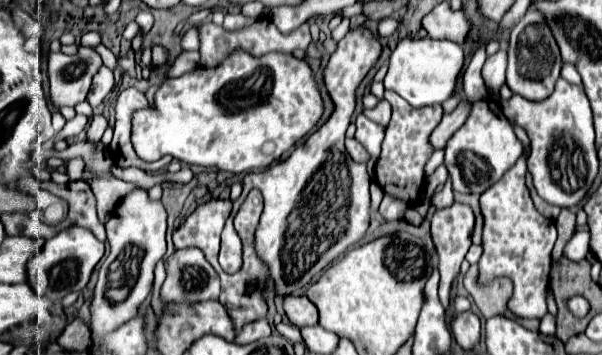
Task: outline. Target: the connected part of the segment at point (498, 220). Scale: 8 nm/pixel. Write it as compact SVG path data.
M522 155L516 165L490 189L480 195L480 209L484 217L484 231L482 231L482 257L478 261L478 283L486 285L498 277L508 277L514 283L514 293L508 299L508 309L518 317L544 317L548 313L546 307L546 293L550 283L550 267L552 267L552 247L556 242L556 225L552 219L540 215L530 199L528 187L524 183L526 177L526 157Z

